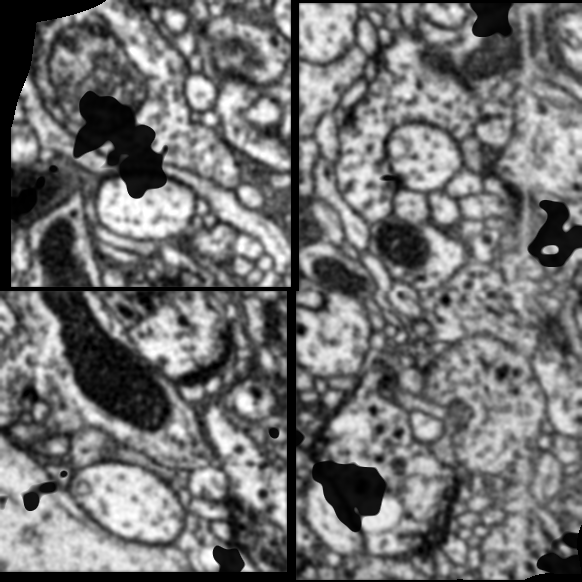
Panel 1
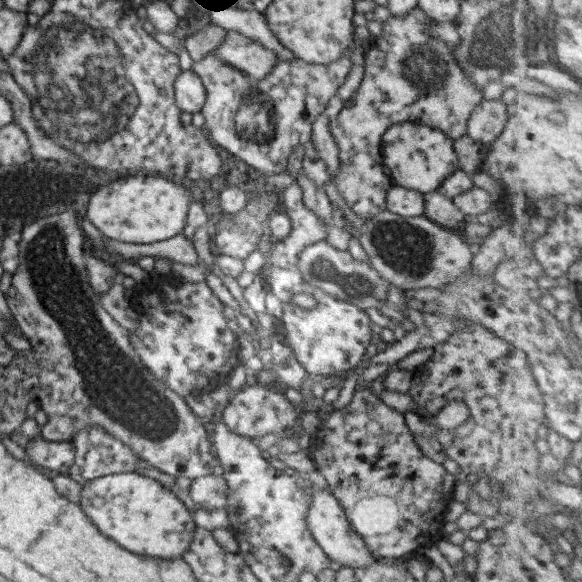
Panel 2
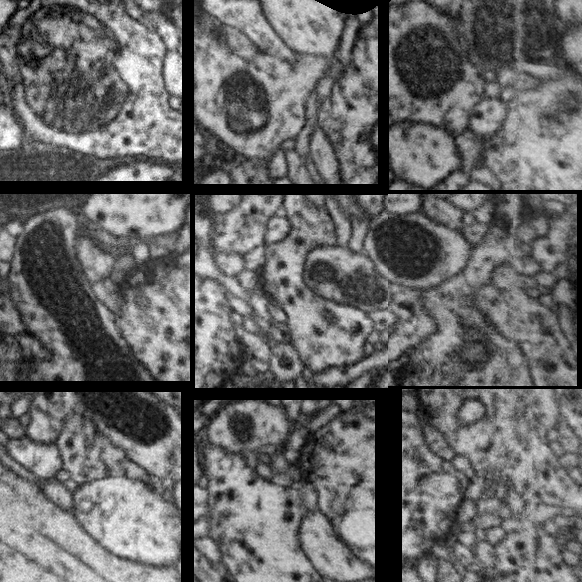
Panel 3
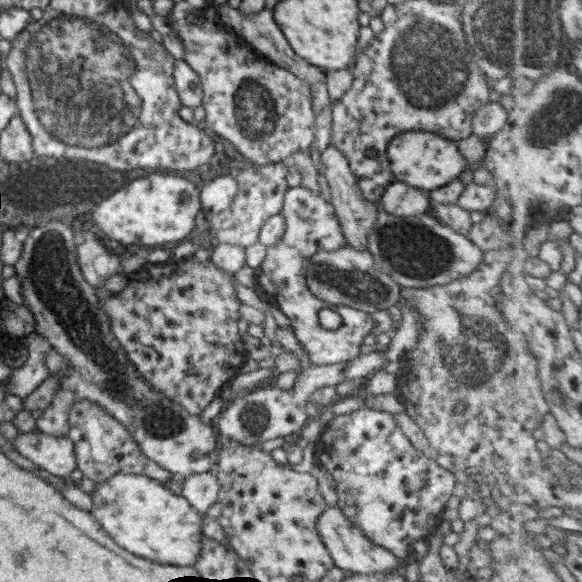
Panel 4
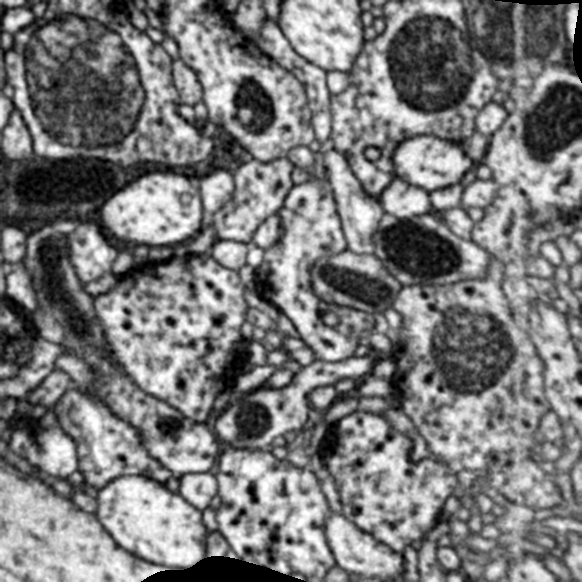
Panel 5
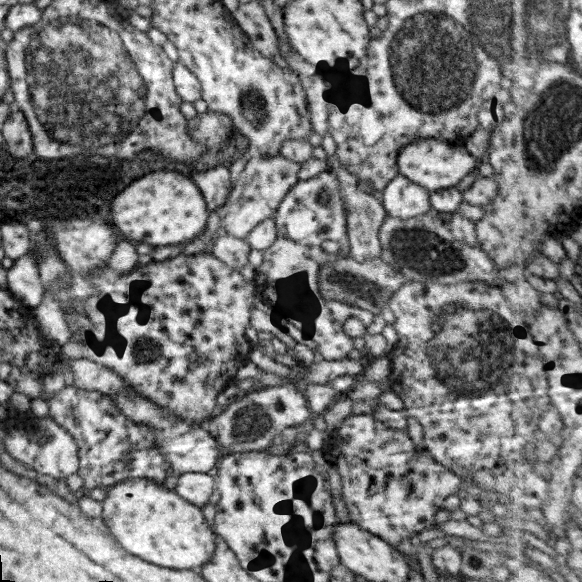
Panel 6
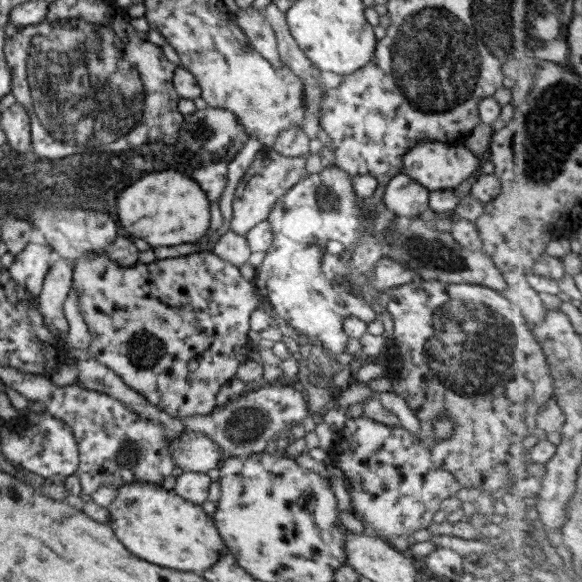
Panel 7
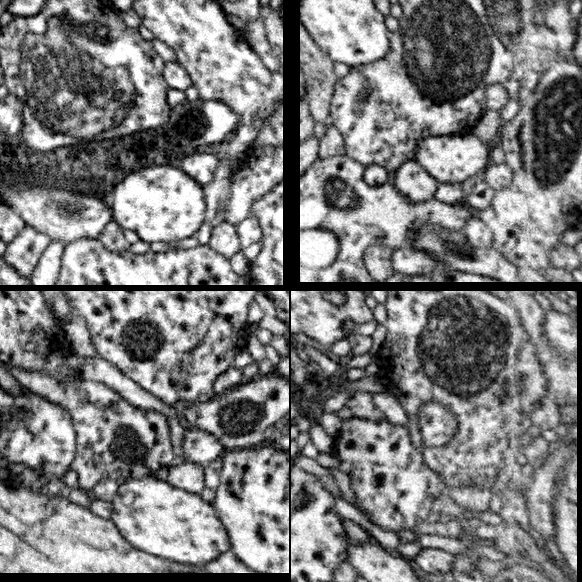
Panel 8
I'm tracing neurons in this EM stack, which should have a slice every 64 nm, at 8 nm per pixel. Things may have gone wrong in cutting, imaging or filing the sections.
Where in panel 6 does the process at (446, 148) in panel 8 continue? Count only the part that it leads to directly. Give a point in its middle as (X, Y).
(435, 164)

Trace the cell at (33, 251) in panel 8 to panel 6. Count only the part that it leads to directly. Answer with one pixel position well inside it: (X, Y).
(24, 280)

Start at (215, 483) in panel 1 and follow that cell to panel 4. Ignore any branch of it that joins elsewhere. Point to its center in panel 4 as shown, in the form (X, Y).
(202, 490)

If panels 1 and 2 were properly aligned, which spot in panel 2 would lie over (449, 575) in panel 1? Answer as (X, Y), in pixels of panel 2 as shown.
(445, 577)

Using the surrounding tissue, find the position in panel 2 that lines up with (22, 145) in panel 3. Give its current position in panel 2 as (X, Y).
(34, 158)

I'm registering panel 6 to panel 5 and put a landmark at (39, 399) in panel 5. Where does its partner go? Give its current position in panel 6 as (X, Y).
(39, 399)

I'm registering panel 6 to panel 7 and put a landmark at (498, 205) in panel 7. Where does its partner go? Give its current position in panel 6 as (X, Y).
(498, 205)

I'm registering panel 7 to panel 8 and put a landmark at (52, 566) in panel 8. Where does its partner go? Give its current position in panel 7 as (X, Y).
(54, 575)

